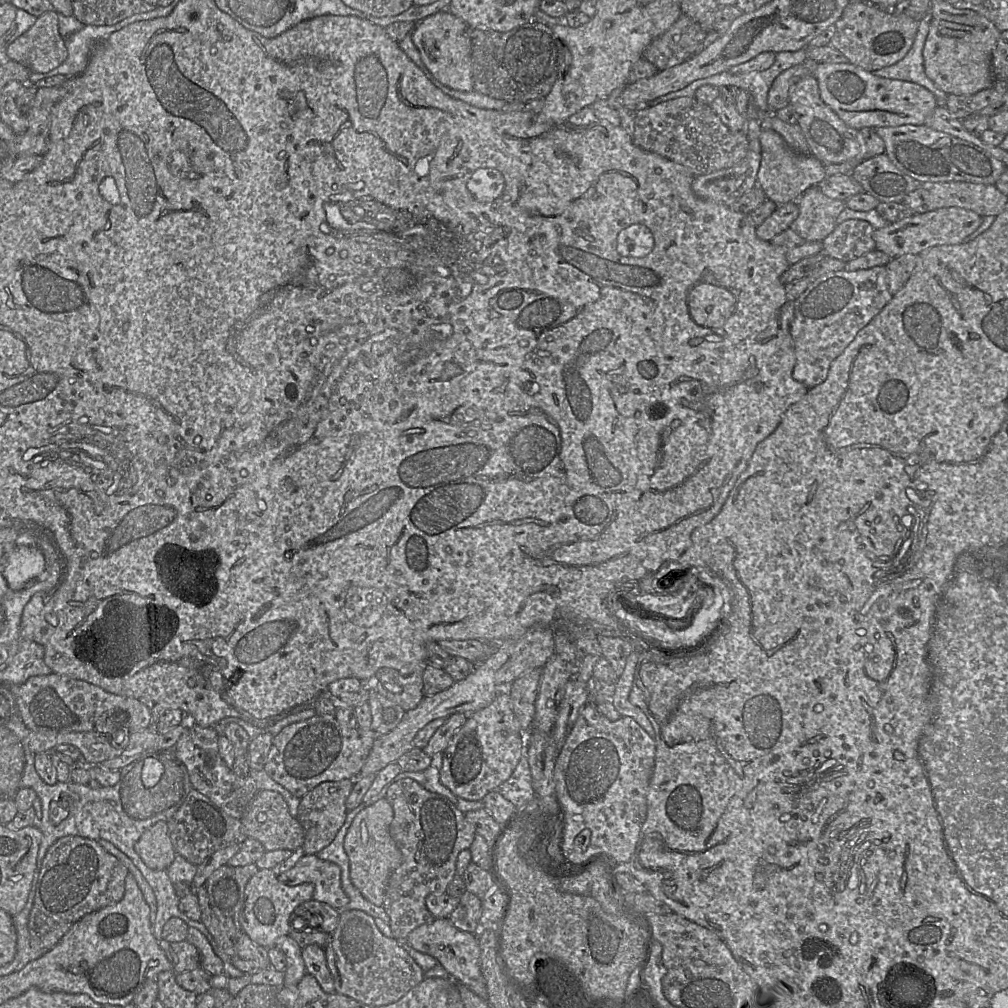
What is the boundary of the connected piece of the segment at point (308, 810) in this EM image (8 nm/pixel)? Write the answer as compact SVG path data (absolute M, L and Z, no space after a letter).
M354 779L322 782L300 799L297 819L304 829L302 848L306 855L316 855L336 837L346 819L345 802L352 790L353 783Z

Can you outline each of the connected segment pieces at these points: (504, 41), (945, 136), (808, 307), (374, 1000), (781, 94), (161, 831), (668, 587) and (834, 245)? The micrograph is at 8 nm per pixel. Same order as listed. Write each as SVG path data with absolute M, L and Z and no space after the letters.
M531 21L508 32L495 32L486 28L467 27L471 41L471 67L474 91L507 103L524 103L545 98L554 83L570 67L571 55L567 45L555 36L550 26Z
M924 124L875 130L885 142L884 153L895 166L921 183L963 181L995 185L1007 167L981 147Z
M876 266L856 271L828 272L810 282L795 299L790 334L795 348L793 378L811 389L825 381L831 363L891 300L887 269Z
M345 909L340 911L338 925L331 934L330 941L324 948L324 951L336 992L366 1005L383 1006L392 1004L425 979L425 971L416 963L399 941L392 937L386 937L377 927L375 919L362 910Z
M805 59L801 64L795 65L782 72L772 83L768 91L768 111L775 113L789 104L790 88L801 78L814 75L818 63L812 59Z
M165 821L148 828L134 848L146 866L155 871L167 870L176 856Z
M669 561L664 563L658 571L647 574L638 582L643 593L668 595L680 591L688 580L690 577L687 576L687 568L677 561Z
M849 219L837 224L822 240L822 252L847 263L870 251L876 250L873 234L876 229L867 221Z

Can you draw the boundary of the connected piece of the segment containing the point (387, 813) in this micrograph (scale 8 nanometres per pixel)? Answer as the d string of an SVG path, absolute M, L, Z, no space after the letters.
M386 798L361 810L353 819L344 838L344 849L350 862L350 878L362 895L376 906L382 906L391 874L402 863L402 853L392 839L389 828L394 811Z

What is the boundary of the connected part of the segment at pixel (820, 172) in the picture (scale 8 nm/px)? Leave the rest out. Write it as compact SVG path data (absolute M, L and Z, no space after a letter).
M761 130L761 161L757 172L757 185L768 200L777 205L798 201L804 191L817 186L827 174L823 163L811 155L803 155L788 147L784 139L774 130Z

